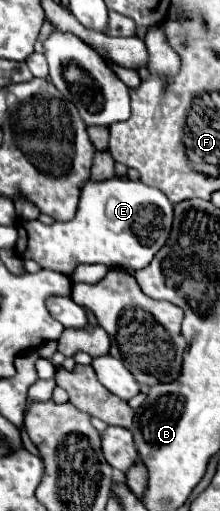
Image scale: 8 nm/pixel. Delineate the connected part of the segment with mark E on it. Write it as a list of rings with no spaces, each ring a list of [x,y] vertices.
[[[115,176],[101,182],[87,180],[83,184],[77,216],[73,220],[53,222],[51,226],[39,220],[17,222],[17,256],[21,260],[33,260],[41,268],[49,268],[65,276],[71,276],[79,264],[105,264],[141,270],[169,238],[173,204],[157,188],[139,180]]]

